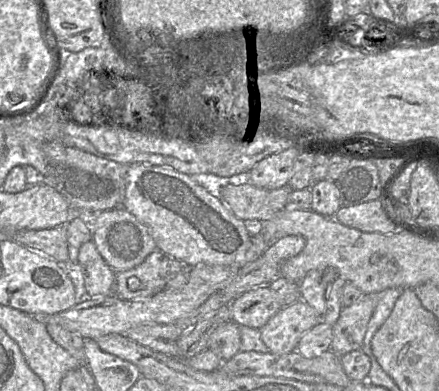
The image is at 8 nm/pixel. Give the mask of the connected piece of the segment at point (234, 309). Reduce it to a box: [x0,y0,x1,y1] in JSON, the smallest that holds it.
[228,286,282,330]

